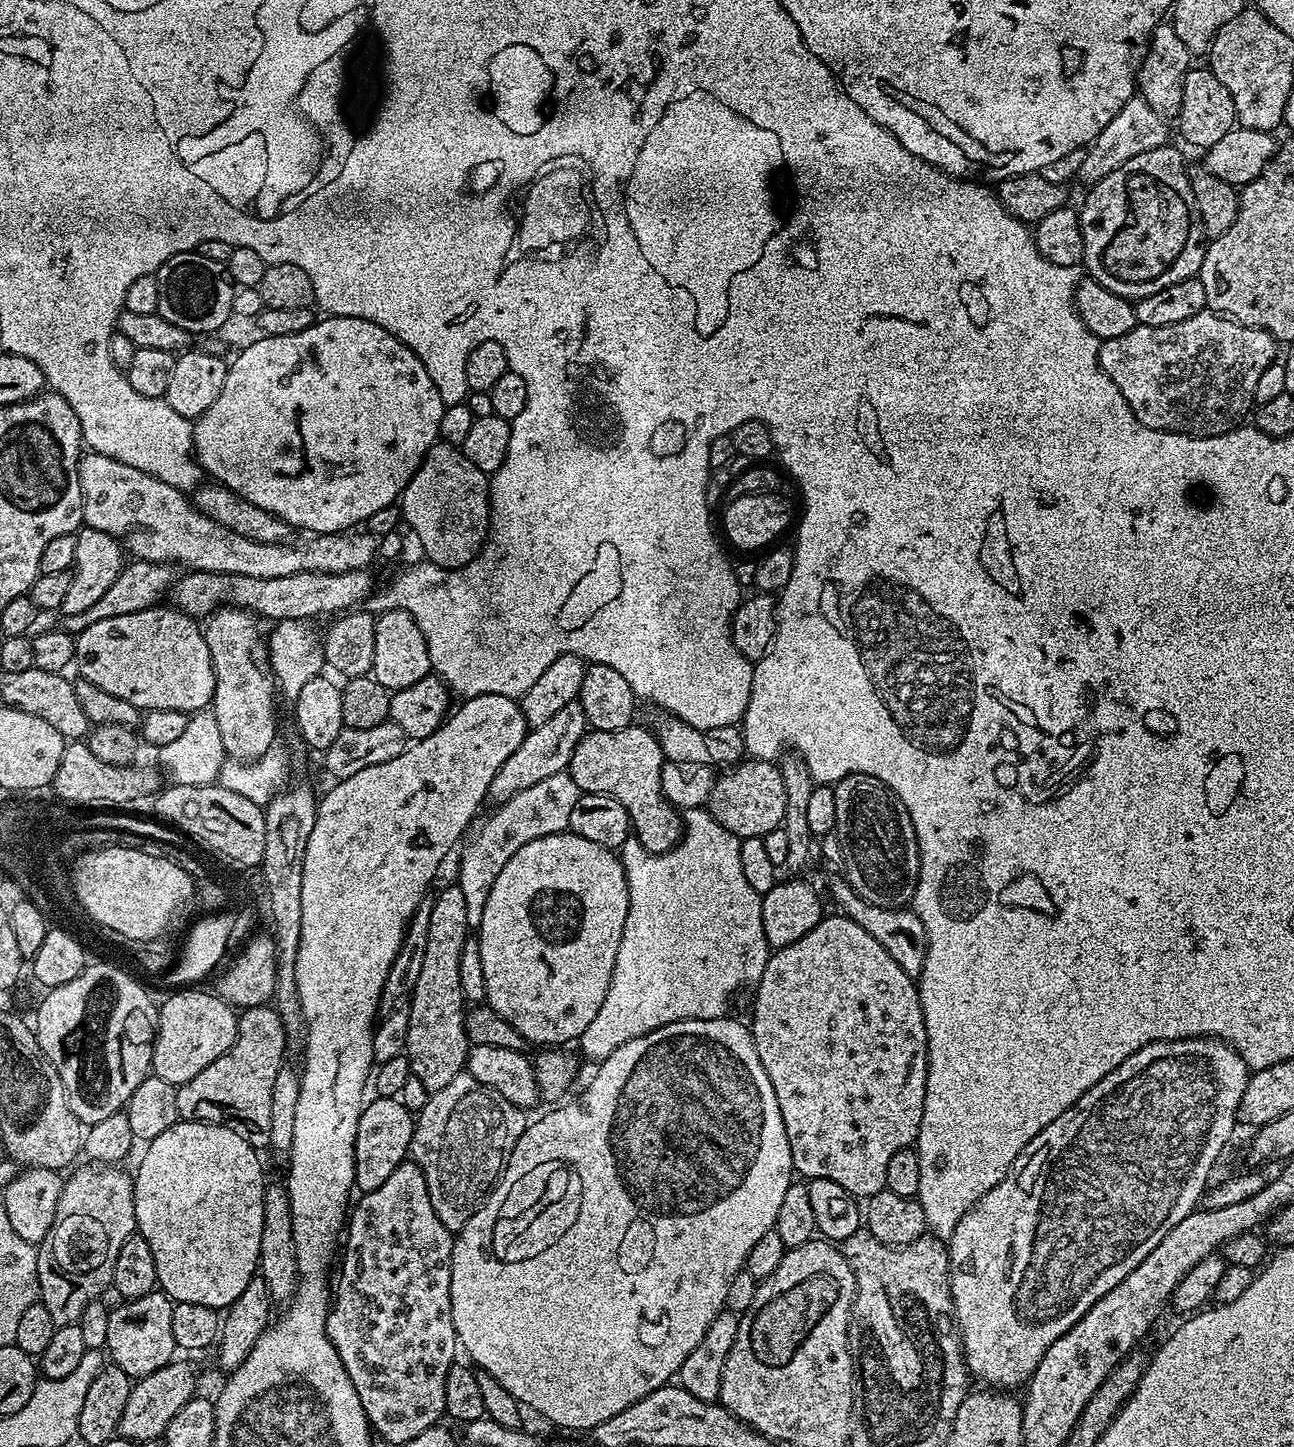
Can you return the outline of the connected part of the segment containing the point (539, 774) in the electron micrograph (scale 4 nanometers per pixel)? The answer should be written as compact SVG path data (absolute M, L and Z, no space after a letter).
M579 699L571 700L554 718L547 722L542 722L542 726L533 728L522 740L522 746L506 758L494 776L494 782L490 782L488 800L493 805L499 806L506 803L514 794L522 794L522 790L530 790L530 786L538 786L545 778L554 778L554 774L568 771L570 758L574 758L574 750L578 747L578 742L582 742L585 732L589 731L590 725L586 714L582 710Z

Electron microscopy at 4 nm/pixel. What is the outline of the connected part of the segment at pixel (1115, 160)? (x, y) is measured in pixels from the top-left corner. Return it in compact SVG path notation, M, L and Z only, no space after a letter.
M1134 94L1126 102L1126 106L1122 106L1122 110L1118 110L1118 114L1110 118L1106 130L1102 130L1102 134L1098 134L1098 138L1094 138L1087 147L1078 173L1079 183L1084 183L1084 186L1096 184L1102 178L1106 178L1106 174L1114 174L1118 166L1130 162L1130 158L1146 154L1146 150L1165 147L1169 143L1168 124L1169 121L1165 117L1150 110L1148 103L1139 94Z

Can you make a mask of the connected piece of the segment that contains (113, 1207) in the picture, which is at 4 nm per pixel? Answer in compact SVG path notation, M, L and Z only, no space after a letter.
M120 1166L88 1167L92 1168L77 1167L77 1172L65 1179L62 1198L58 1198L58 1214L54 1214L54 1226L50 1226L50 1234L46 1234L46 1238L36 1249L39 1303L50 1310L50 1318L54 1318L58 1326L77 1323L82 1310L86 1310L90 1302L101 1299L105 1295L104 1291L109 1291L114 1266L118 1262L118 1250L122 1250L122 1242L126 1242L126 1238L136 1232L133 1177L129 1173L127 1176Z

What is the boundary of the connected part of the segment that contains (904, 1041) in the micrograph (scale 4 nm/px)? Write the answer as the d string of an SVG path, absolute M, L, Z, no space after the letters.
M835 914L825 915L808 934L789 944L785 948L775 949L766 962L766 970L762 970L762 978L755 985L756 1001L752 1004L752 1020L750 1031L752 1041L758 1050L758 1058L762 1062L762 1070L766 1070L766 1078L770 1078L770 1086L774 1086L774 1098L778 1098L778 1110L782 1114L782 1126L786 1126L786 1138L790 1142L790 1158L792 1167L797 1173L806 1176L809 1181L829 1179L842 1186L855 1198L867 1198L885 1191L886 1166L894 1154L903 1148L915 1145L922 1126L922 1110L926 1102L926 1078L928 1077L928 1043L926 1042L926 1022L920 1005L920 989L917 981L886 954L858 922L849 916Z

